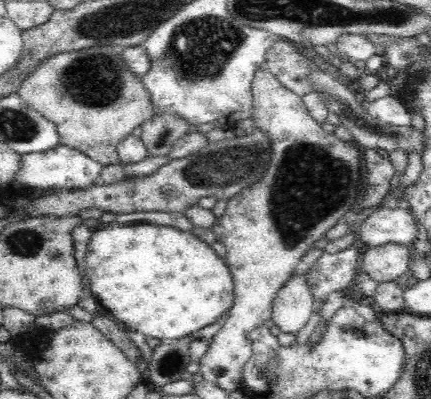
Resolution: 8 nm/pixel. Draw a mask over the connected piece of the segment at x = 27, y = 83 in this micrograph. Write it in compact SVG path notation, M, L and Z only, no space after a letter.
M91 46L75 52L62 52L45 60L19 87L19 96L34 108L43 118L51 121L59 133L59 142L77 149L103 164L120 164L116 148L120 140L131 135L134 128L142 126L154 114L151 95L147 92L141 78L129 72L121 59L123 47Z

